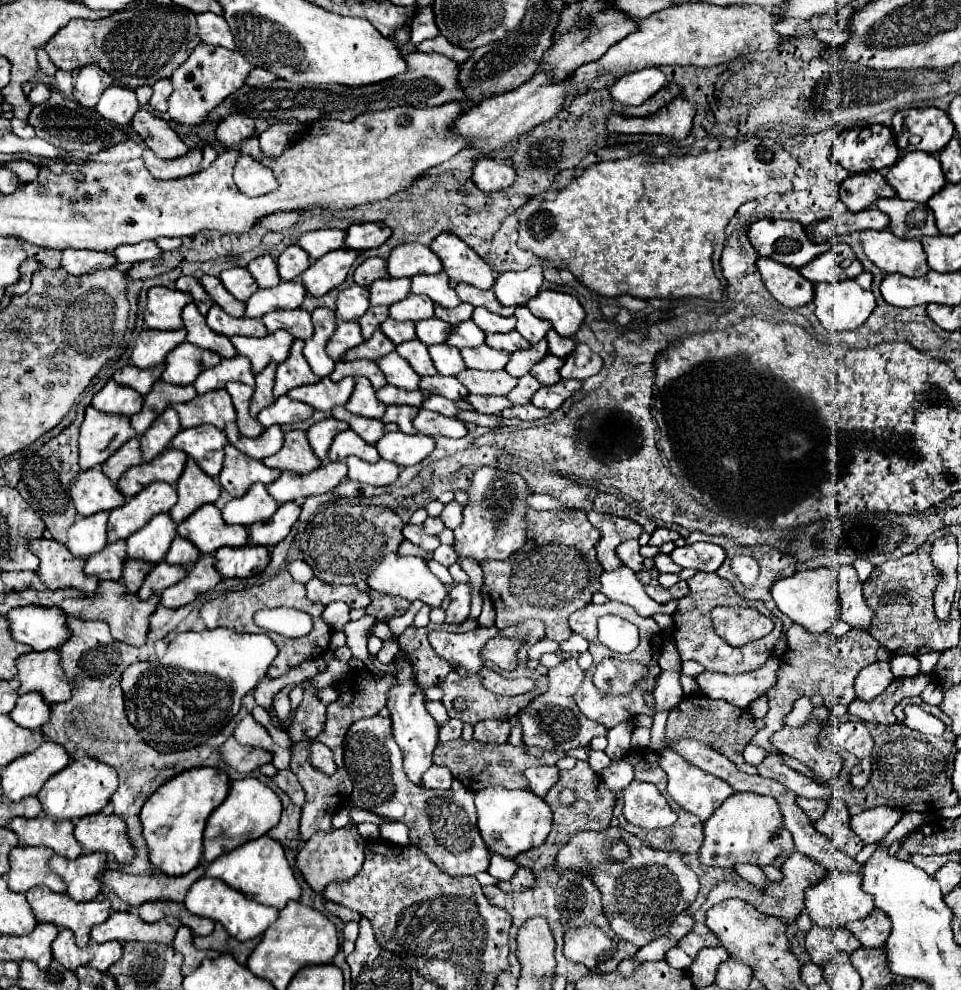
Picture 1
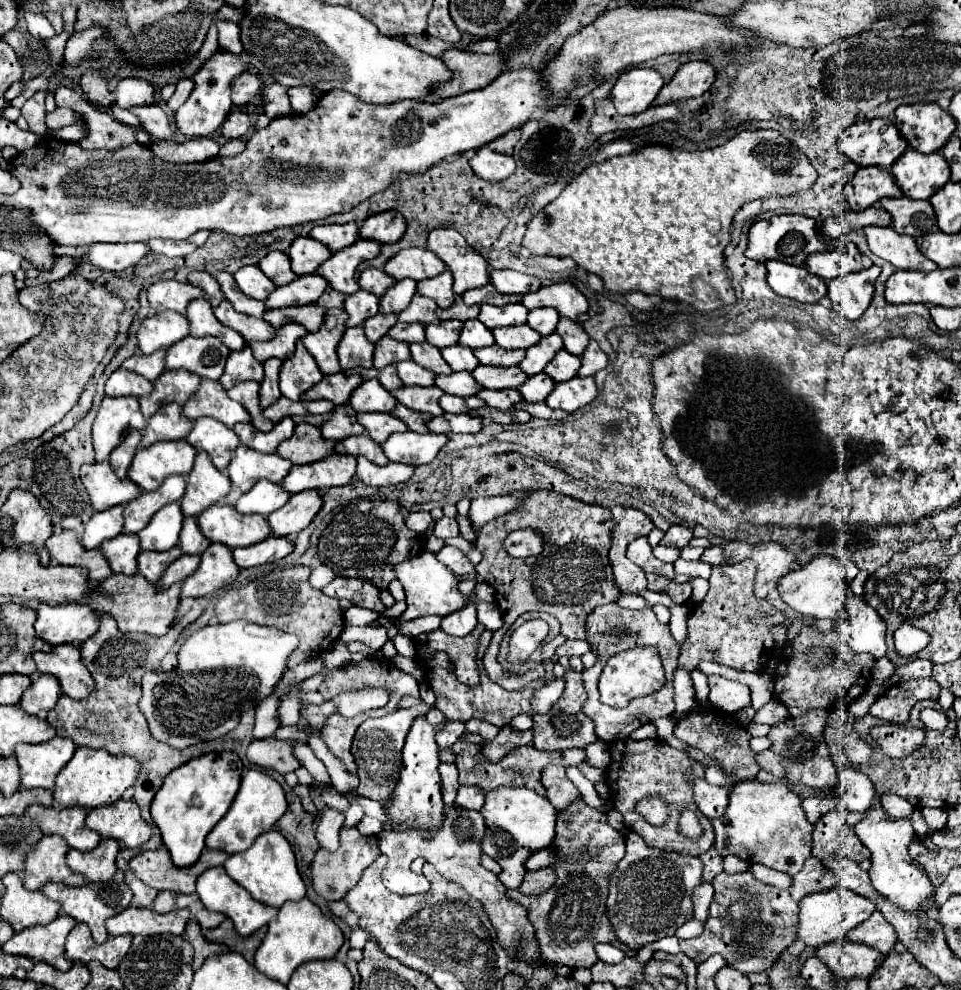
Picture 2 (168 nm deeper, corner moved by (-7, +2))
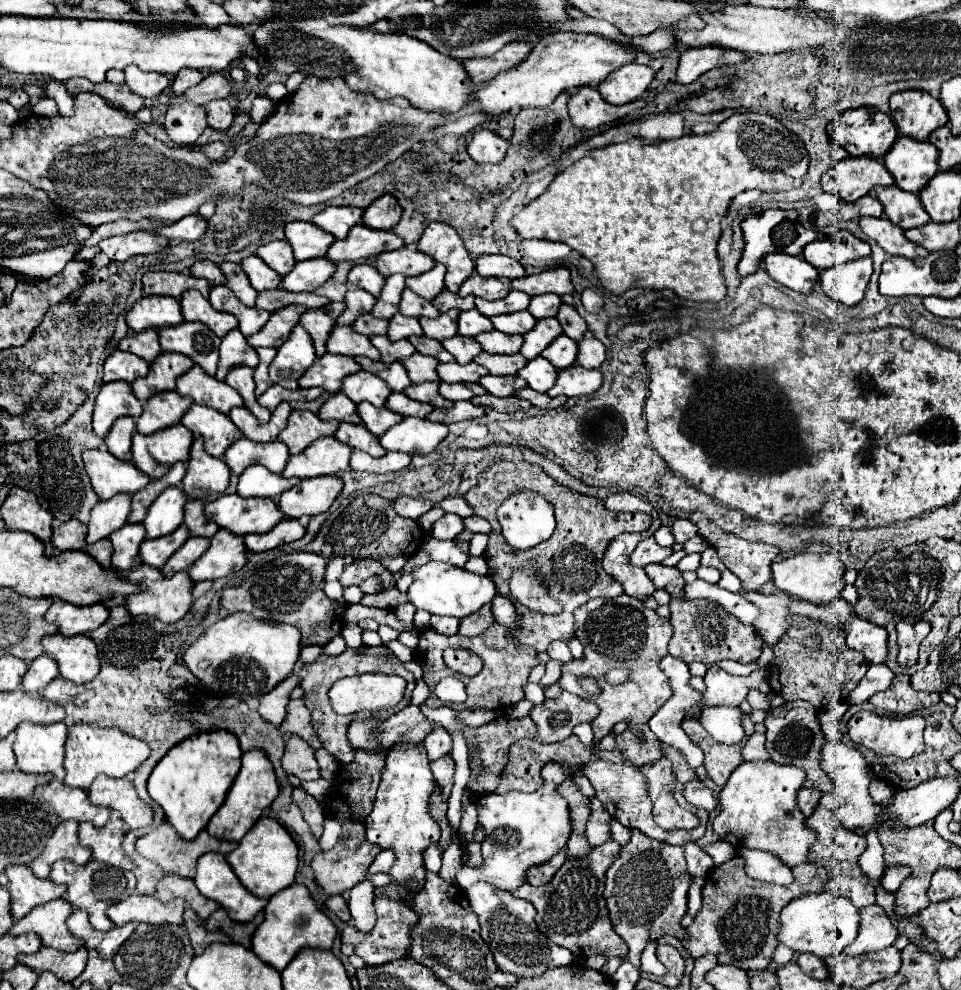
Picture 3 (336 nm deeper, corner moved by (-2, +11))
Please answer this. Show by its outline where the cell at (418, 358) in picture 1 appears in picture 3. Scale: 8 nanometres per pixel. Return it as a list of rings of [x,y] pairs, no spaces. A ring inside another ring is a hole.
[[[413,336],[413,338],[409,338],[409,342],[415,346],[417,352],[433,356],[439,362],[451,362],[453,360],[453,356],[441,346],[439,340],[433,340],[433,338],[427,338],[427,336]]]

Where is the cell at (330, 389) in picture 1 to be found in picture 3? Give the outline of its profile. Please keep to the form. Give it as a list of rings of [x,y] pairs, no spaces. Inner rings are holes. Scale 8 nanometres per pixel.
[[[327,352],[325,356],[317,358],[315,364],[299,378],[299,386],[301,388],[321,386],[323,390],[335,394],[341,390],[343,378],[359,370],[361,366],[351,356],[335,356]]]

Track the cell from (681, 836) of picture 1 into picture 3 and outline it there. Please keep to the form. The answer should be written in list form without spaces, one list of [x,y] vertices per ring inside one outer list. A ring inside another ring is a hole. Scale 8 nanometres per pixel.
[[[613,730],[609,736],[605,736],[605,738],[601,738],[599,742],[595,742],[595,748],[597,748],[597,752],[609,752],[609,750],[611,750],[611,752],[619,752],[619,754],[621,754],[621,762],[609,764],[607,760],[601,760],[601,756],[599,756],[599,758],[595,758],[593,762],[589,762],[589,764],[583,768],[583,774],[585,774],[585,776],[589,778],[589,782],[593,784],[595,792],[597,792],[597,798],[601,800],[603,808],[605,808],[615,820],[619,820],[623,826],[627,826],[627,828],[637,828],[637,830],[645,832],[645,836],[649,836],[649,838],[653,838],[653,840],[659,840],[659,842],[665,842],[665,844],[685,846],[687,842],[697,842],[699,838],[703,838],[705,828],[707,828],[709,814],[707,814],[705,810],[699,810],[699,808],[691,806],[691,804],[683,798],[683,788],[685,788],[685,784],[687,784],[689,780],[695,780],[695,778],[697,778],[695,770],[689,768],[685,756],[681,756],[681,752],[677,752],[677,748],[669,748],[669,744],[661,744],[661,752],[663,752],[663,756],[665,756],[667,760],[671,760],[671,764],[673,764],[673,774],[675,774],[675,778],[677,778],[677,802],[679,802],[679,806],[685,806],[689,812],[693,812],[693,814],[699,816],[699,826],[693,828],[693,830],[673,830],[673,832],[669,832],[669,830],[663,830],[661,826],[657,826],[657,824],[653,822],[653,814],[651,814],[653,802],[651,802],[651,798],[649,798],[647,782],[645,782],[645,778],[643,778],[641,766],[633,764],[633,760],[629,760],[629,758],[621,752],[621,748],[617,746],[617,740],[615,740],[615,738],[617,738],[617,732]]]

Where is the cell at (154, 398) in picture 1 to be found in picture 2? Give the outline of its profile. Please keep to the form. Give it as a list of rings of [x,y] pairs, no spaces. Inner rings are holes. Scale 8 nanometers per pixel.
[[[164,371],[156,381],[150,395],[140,397],[140,409],[146,417],[152,417],[164,403],[186,403],[198,389],[200,377],[190,371]]]

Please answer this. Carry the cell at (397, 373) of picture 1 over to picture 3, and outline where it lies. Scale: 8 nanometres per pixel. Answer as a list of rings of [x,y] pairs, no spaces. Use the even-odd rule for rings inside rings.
[[[415,352],[409,358],[405,358],[401,364],[407,368],[407,374],[409,374],[413,384],[427,382],[427,380],[439,380],[437,372],[435,372],[435,368],[439,364],[437,358],[431,358],[431,356]]]

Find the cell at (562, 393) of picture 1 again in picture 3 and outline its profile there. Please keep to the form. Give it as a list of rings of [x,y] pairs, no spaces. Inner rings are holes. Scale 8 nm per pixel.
[[[573,364],[565,370],[559,370],[557,382],[555,386],[547,392],[551,398],[555,396],[567,396],[567,398],[575,398],[575,396],[587,396],[593,394],[595,390],[599,390],[603,382],[603,374],[599,370],[587,370],[581,368],[581,364]]]

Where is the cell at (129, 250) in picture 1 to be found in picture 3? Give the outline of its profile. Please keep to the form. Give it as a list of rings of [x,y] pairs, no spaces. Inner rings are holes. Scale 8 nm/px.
[[[195,214],[195,216],[185,216],[183,220],[179,220],[179,222],[175,222],[175,224],[161,226],[161,228],[157,230],[157,234],[165,236],[165,238],[171,240],[171,242],[175,242],[175,240],[179,240],[179,242],[183,242],[183,240],[195,242],[195,240],[201,238],[201,234],[203,234],[205,230],[207,230],[207,222],[205,222],[199,214]]]

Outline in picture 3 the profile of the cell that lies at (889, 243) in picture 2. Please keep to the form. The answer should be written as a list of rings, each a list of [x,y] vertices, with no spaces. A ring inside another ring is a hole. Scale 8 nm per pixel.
[[[861,218],[861,230],[873,238],[889,256],[925,258],[929,254],[929,250],[907,240],[903,230],[897,228],[897,224],[893,224],[889,218]]]

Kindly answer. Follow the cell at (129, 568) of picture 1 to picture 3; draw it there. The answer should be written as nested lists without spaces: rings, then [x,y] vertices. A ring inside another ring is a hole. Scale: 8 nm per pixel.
[[[179,526],[173,534],[167,534],[163,538],[155,538],[155,540],[143,540],[141,544],[141,550],[139,550],[139,556],[143,560],[143,564],[149,564],[153,568],[161,568],[167,558],[179,548],[185,544],[185,540],[189,538],[189,532]]]

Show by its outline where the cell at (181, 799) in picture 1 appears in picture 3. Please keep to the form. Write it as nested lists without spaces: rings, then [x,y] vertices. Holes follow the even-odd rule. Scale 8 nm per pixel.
[[[225,730],[201,732],[173,746],[159,760],[147,780],[149,796],[163,808],[167,822],[183,840],[193,840],[223,804],[241,766],[241,750],[235,734]]]

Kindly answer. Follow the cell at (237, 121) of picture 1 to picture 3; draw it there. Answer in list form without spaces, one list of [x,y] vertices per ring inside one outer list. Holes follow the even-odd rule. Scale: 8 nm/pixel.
[[[213,100],[205,104],[207,108],[207,124],[215,130],[229,130],[235,118],[235,110],[229,106],[227,100]]]

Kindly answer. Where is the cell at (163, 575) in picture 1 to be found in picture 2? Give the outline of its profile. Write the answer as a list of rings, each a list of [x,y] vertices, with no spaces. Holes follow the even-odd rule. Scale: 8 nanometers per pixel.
[[[182,555],[180,559],[176,559],[160,577],[160,581],[156,583],[158,589],[168,589],[170,585],[184,581],[188,575],[192,575],[200,565],[200,555]]]

